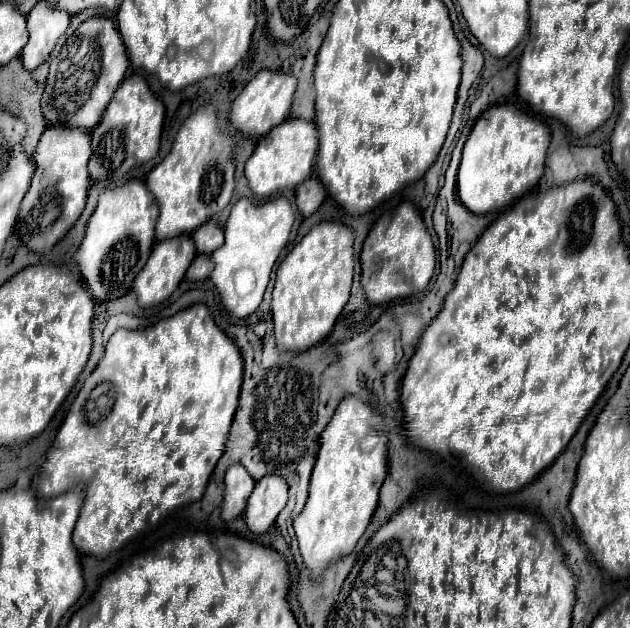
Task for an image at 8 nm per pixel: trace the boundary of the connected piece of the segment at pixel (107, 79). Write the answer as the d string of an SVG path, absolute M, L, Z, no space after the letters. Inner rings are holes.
M93 17L81 23L79 29L63 43L59 55L51 61L51 71L41 97L41 109L49 125L83 127L91 131L123 81L127 67L127 51L109 17Z

